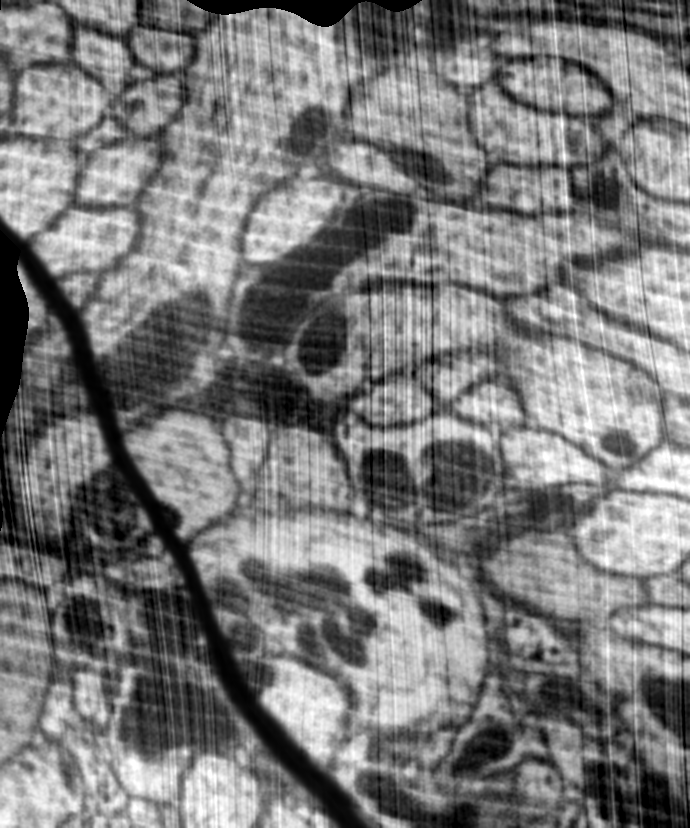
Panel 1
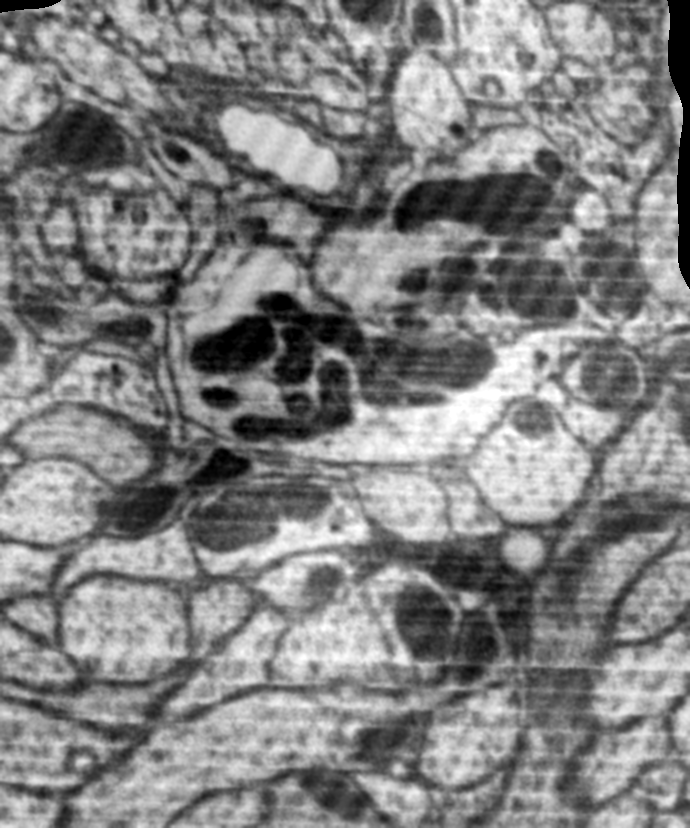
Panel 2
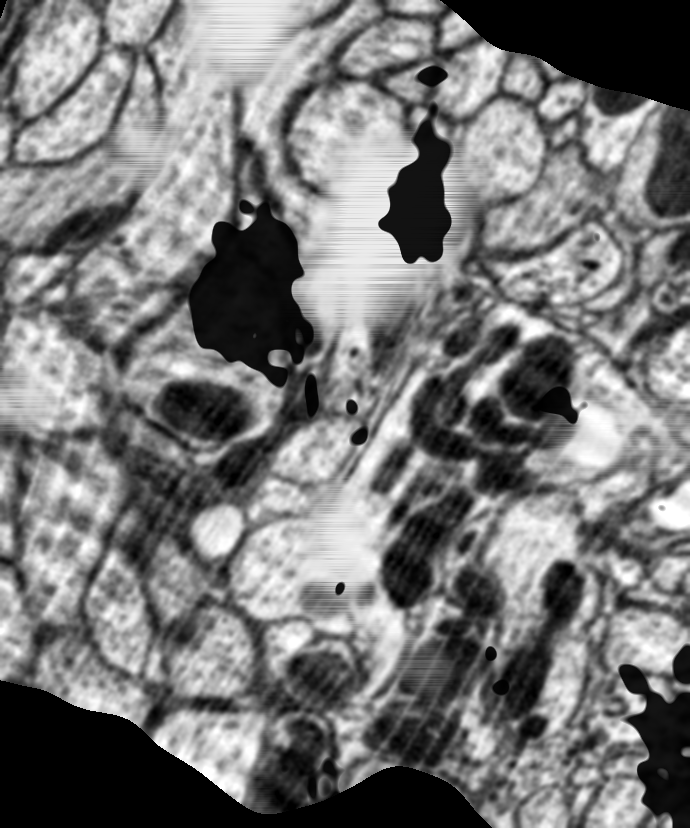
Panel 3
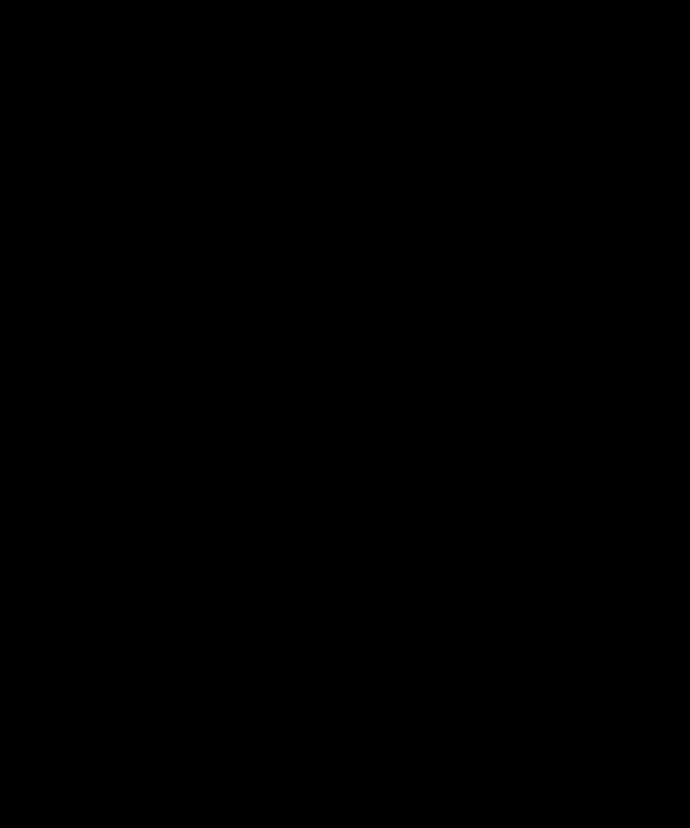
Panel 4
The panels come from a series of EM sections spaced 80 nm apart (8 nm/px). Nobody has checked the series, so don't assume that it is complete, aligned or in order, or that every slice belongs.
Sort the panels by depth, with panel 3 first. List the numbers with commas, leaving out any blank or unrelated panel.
3, 2, 1

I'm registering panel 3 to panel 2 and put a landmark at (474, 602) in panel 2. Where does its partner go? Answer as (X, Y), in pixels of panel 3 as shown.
(202, 464)

